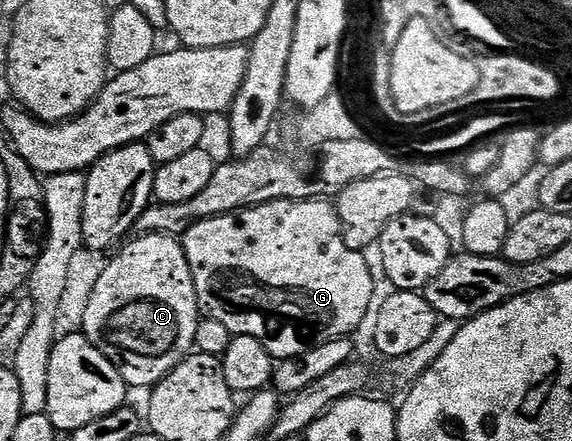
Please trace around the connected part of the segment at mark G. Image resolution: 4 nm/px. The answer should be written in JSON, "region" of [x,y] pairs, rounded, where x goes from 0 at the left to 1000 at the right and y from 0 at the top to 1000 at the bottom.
{"region":[[[573,454],[551,458],[467,458],[446,467],[441,476],[421,476],[418,485],[390,485],[358,503],[334,512],[318,535],[322,578],[332,599],[332,617],[339,626],[343,676],[350,685],[350,701],[358,714],[402,744],[407,762],[444,762],[472,798],[477,814],[495,816],[528,807],[542,798],[542,789],[582,776],[587,766],[607,766],[621,760],[621,748],[636,730],[636,719],[652,701],[650,694],[650,612],[643,605],[638,578],[628,567],[605,562],[605,544],[594,533],[594,494],[587,485],[586,465]]]}

